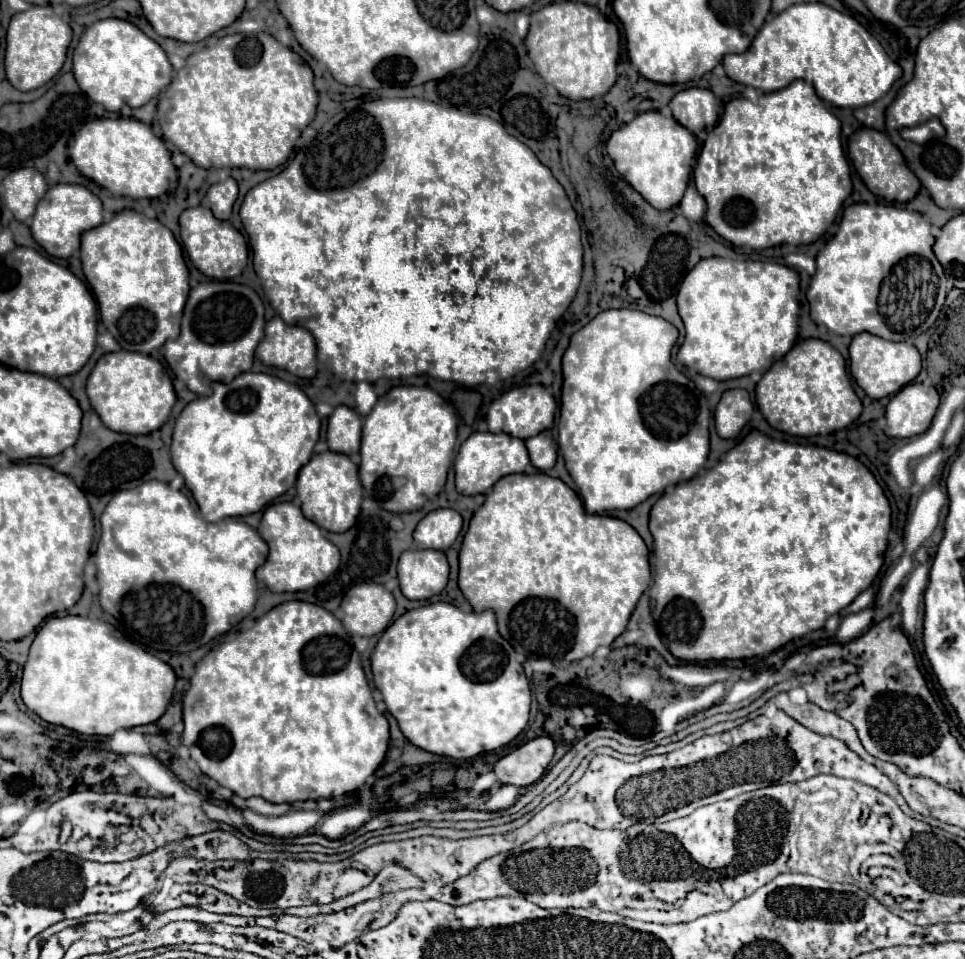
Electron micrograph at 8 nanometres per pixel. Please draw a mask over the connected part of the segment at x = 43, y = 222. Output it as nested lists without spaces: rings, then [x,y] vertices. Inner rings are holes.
[[[56,184],[36,206],[36,214],[30,224],[34,240],[54,258],[70,258],[80,250],[80,236],[86,230],[92,230],[104,220],[102,202],[86,186],[80,184]]]

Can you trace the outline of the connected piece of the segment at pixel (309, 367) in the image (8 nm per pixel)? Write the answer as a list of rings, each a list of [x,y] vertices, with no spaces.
[[[280,316],[266,324],[266,336],[256,348],[256,356],[276,368],[284,368],[300,378],[314,378],[316,374],[316,346],[306,328],[288,326]]]

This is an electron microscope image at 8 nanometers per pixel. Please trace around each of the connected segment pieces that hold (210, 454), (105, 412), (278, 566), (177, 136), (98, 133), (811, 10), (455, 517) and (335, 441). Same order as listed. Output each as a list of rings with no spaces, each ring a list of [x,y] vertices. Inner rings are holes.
[[[244,372],[230,384],[214,384],[214,394],[192,400],[174,426],[174,468],[184,476],[204,520],[246,516],[264,510],[274,498],[296,484],[298,470],[308,464],[320,436],[320,418],[310,398],[294,384],[270,374]]]
[[[124,350],[104,354],[96,362],[86,384],[86,394],[104,426],[122,434],[150,434],[158,430],[176,402],[172,380],[158,360]]]
[[[276,502],[268,506],[260,520],[258,534],[266,540],[270,554],[268,554],[268,560],[256,570],[256,578],[264,582],[272,592],[300,592],[300,590],[317,587],[340,569],[340,550],[330,540],[326,540],[325,532],[321,528],[312,524],[308,518],[304,518],[300,506],[294,502]]]
[[[266,32],[250,36],[230,34],[220,38],[214,46],[206,46],[192,54],[186,60],[186,66],[176,72],[164,98],[158,102],[158,122],[164,138],[202,168],[228,166],[274,170],[288,160],[302,128],[306,128],[316,116],[318,92],[312,80],[312,68],[274,36]]]
[[[119,116],[92,120],[72,136],[68,150],[76,168],[114,196],[158,198],[168,192],[172,182],[178,180],[178,172],[170,160],[166,144],[152,132],[150,124],[136,118]]]
[[[820,2],[794,4],[766,21],[764,28],[760,28],[760,32],[756,34],[756,40],[752,40],[750,48],[742,54],[724,56],[722,66],[734,82],[754,86],[762,92],[780,90],[794,80],[810,80],[816,88],[816,94],[822,100],[834,106],[850,106],[850,108],[860,108],[882,98],[890,90],[890,86],[902,76],[902,68],[894,60],[890,60],[890,56],[884,52],[880,42],[865,25],[849,12],[838,12],[832,6]]]
[[[440,508],[426,514],[414,530],[418,548],[448,550],[462,530],[462,516],[452,508]]]
[[[348,406],[334,408],[328,420],[328,434],[326,434],[332,452],[356,454],[360,450],[360,432],[362,432],[362,418],[356,410]]]

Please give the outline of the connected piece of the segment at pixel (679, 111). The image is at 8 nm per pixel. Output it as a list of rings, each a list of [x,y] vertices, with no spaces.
[[[686,88],[670,100],[674,118],[690,132],[704,130],[716,124],[718,104],[716,96],[704,88]]]

